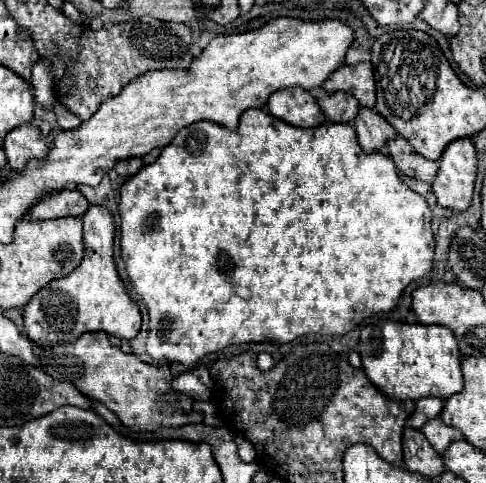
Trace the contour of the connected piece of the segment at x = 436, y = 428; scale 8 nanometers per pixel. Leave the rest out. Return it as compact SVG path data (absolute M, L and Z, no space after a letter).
M440 416L428 420L428 422L422 426L422 432L424 432L424 436L428 438L428 442L434 446L434 450L440 452L440 454L448 448L450 442L462 440L460 430L456 430L456 428L452 428L452 426L446 426L446 424L440 420Z

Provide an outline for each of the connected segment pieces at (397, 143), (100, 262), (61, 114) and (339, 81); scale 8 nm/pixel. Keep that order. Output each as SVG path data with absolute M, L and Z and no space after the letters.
M402 136L388 140L382 150L394 158L398 170L404 176L410 176L410 178L416 178L422 182L432 182L440 168L438 160L432 162L428 158L422 158L420 154L416 154L416 150L412 150L410 142L406 142L406 138L402 138Z
M90 206L82 216L84 222L84 258L80 266L58 280L40 288L32 300L22 308L24 328L30 340L36 344L76 342L84 332L104 330L122 340L132 340L142 326L142 314L132 298L126 294L124 284L116 274L112 262L114 246L114 220L102 206Z
M58 102L54 104L54 114L56 114L58 124L60 124L62 130L74 130L74 128L80 126L80 120L72 112L68 112L64 106L60 106Z
M364 62L356 68L342 66L330 78L324 82L324 90L344 90L348 94L354 94L354 98L368 108L374 108L376 104L376 90L374 90L374 78L372 78L372 66L370 62Z

